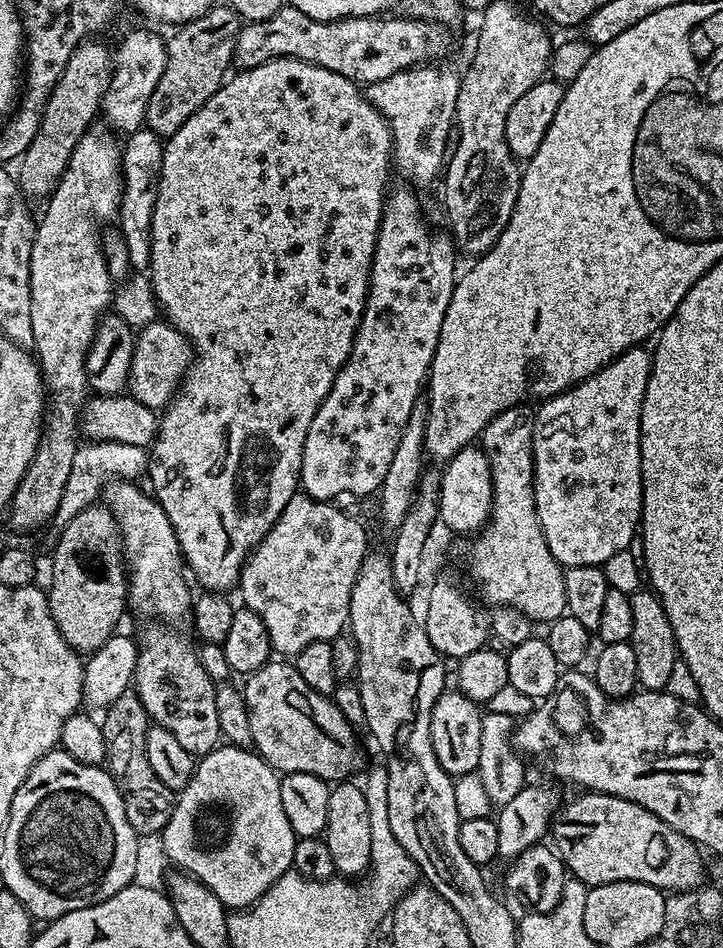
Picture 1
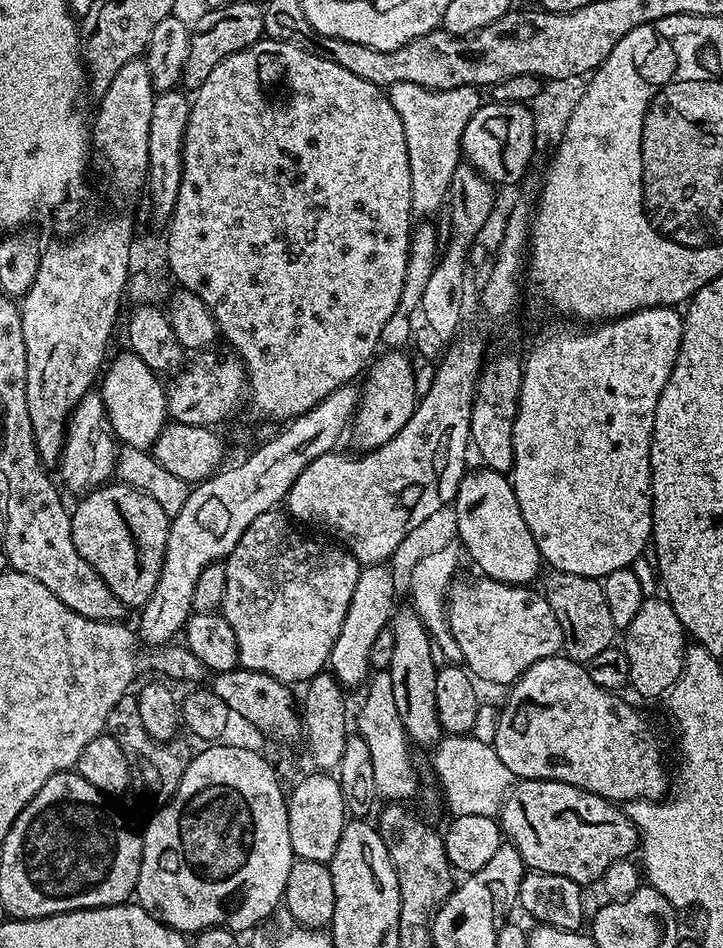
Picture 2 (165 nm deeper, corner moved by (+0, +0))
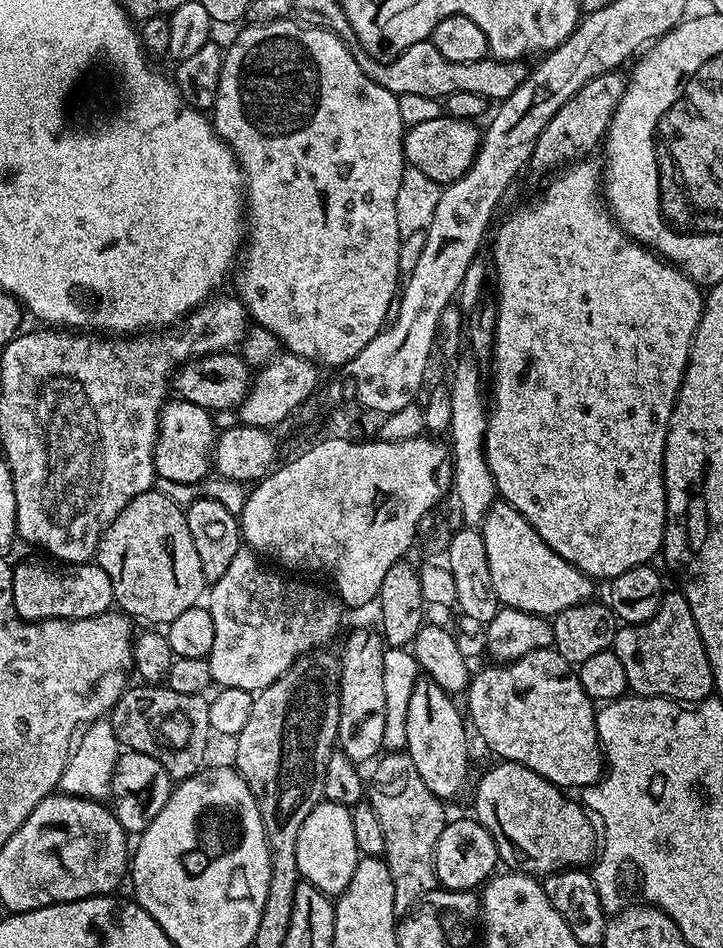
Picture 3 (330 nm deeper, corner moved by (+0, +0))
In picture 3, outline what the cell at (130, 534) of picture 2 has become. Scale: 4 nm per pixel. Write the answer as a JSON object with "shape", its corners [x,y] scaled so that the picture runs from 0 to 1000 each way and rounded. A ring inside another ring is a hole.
{"shape":[[[217,517],[191,521],[156,546],[138,564],[130,591],[152,610],[159,640],[178,652],[206,654],[210,660],[241,656],[252,643],[272,640],[285,624],[256,537]]]}

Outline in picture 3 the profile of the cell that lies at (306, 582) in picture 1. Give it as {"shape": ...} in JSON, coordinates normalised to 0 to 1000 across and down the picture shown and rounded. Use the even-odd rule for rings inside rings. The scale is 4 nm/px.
{"shape":[[[347,580],[324,584],[313,605],[292,617],[285,629],[285,640],[296,652],[296,681],[285,693],[288,711],[304,726],[333,726],[350,732],[373,724],[415,692],[441,685],[470,662],[472,638],[458,623],[447,624],[437,616],[414,616],[397,612],[360,596],[361,588]]]}

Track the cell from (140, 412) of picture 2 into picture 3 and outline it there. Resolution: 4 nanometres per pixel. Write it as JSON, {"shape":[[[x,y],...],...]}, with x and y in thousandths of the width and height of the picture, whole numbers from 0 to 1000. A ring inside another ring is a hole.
{"shape":[[[238,420],[221,432],[221,448],[216,455],[216,473],[210,476],[213,492],[220,505],[234,505],[237,508],[275,512],[290,498],[290,478],[299,467],[302,450],[295,436],[286,435],[279,428],[268,428],[268,424],[257,424],[248,420]]]}

